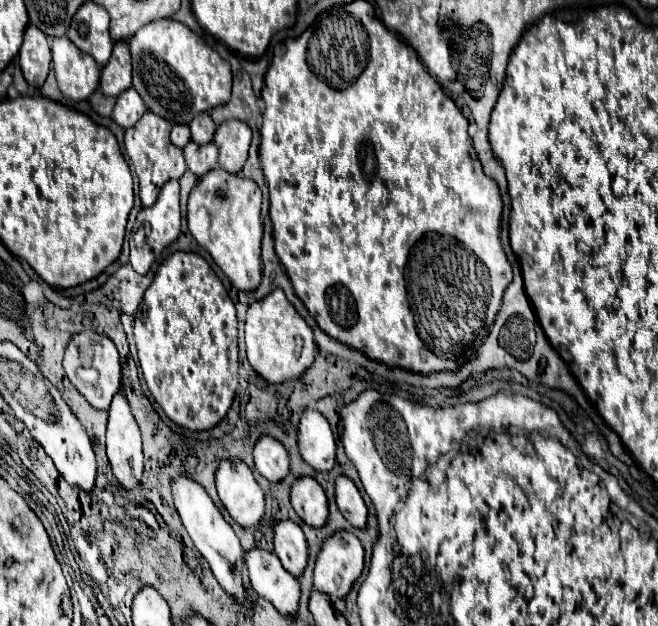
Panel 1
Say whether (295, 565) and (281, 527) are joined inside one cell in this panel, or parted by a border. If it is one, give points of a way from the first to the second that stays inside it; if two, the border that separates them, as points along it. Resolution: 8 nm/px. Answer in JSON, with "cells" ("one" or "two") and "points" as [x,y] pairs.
{"cells":"one","points":[[295,562]]}

